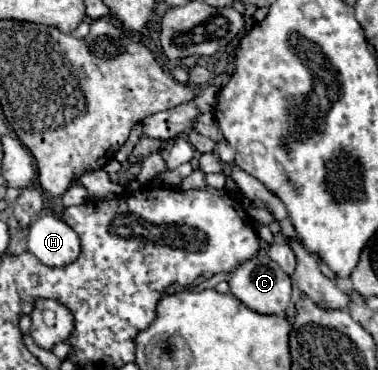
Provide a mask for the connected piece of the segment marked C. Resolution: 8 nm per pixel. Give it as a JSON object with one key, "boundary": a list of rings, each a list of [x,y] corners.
{"boundary":[[[257,254],[233,270],[233,276],[229,280],[229,292],[253,312],[281,316],[291,300],[291,278],[269,256]]]}

